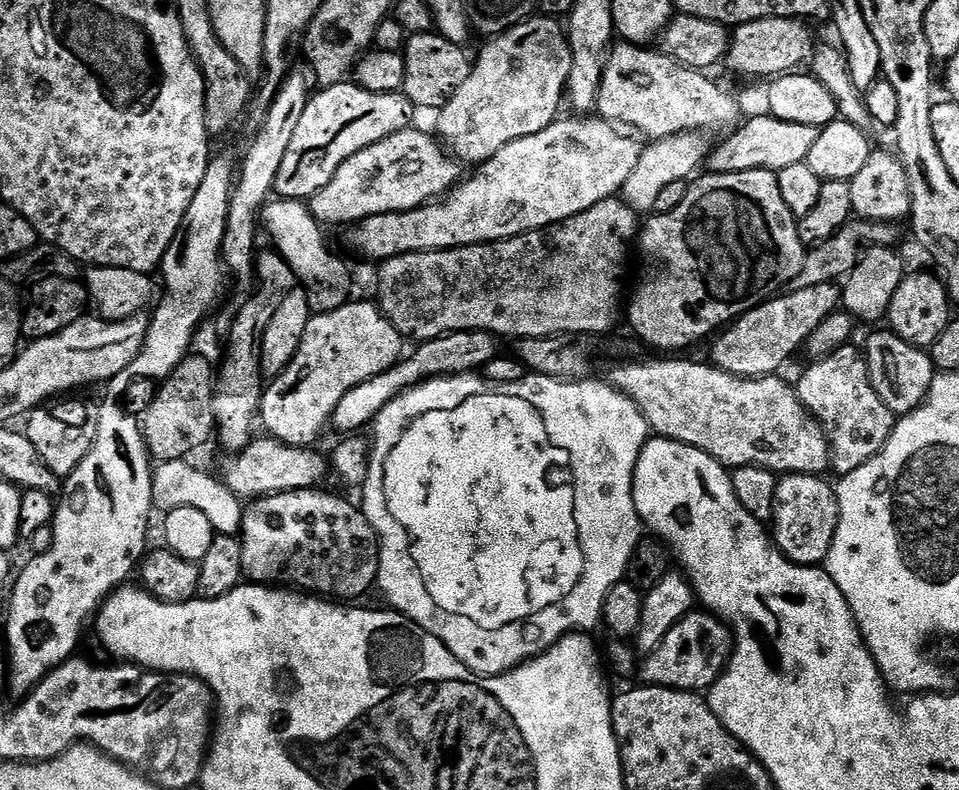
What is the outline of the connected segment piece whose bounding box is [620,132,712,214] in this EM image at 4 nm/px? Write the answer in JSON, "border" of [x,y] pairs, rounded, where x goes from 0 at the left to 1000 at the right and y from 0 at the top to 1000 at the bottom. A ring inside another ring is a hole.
{"border":[[[713,167],[677,181],[668,191],[665,209],[661,210],[660,219],[648,238],[651,256],[669,271],[681,267],[691,237],[699,235],[702,230],[717,228],[729,211],[732,213],[737,206],[742,189],[742,180],[739,177],[741,176],[733,167]]]}

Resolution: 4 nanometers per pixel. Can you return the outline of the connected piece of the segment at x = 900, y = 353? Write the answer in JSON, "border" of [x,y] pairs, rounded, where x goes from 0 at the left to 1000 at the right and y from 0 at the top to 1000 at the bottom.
{"border":[[[929,418],[921,419],[911,422],[906,428],[905,437],[900,437],[899,444],[905,454],[907,484],[911,489],[911,494],[916,494],[916,504],[920,504],[920,509],[924,509],[924,514],[929,519],[930,525],[937,529],[947,525],[948,522],[951,522],[968,505],[968,495],[978,472],[976,465],[972,462],[971,449],[965,442],[955,441],[949,433],[936,428],[934,422]]]}

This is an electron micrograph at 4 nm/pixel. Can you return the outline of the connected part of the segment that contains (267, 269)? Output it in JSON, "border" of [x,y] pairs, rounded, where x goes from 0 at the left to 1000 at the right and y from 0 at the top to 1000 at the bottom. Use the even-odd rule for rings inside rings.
{"border":[[[288,316],[282,319],[272,318],[267,325],[266,353],[270,363],[263,371],[263,376],[254,384],[248,392],[248,397],[242,404],[242,415],[236,422],[238,442],[234,446],[234,457],[227,461],[227,475],[223,481],[223,500],[221,503],[221,518],[225,525],[224,551],[229,552],[229,562],[235,567],[235,573],[245,575],[253,570],[255,565],[263,561],[265,548],[263,541],[268,541],[271,525],[271,506],[275,501],[277,478],[271,472],[271,459],[273,458],[273,428],[277,423],[277,413],[282,413],[282,403],[286,403],[286,392],[294,382],[294,377],[300,368],[310,363],[311,353],[300,332],[296,329]]]}

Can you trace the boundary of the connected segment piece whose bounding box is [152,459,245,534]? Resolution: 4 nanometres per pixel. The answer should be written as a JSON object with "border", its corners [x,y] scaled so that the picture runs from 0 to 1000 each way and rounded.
{"border":[[[195,581],[172,582],[164,586],[158,595],[158,637],[168,649],[174,651],[184,643],[198,641],[202,646],[211,646],[215,656],[225,667],[226,675],[246,676],[249,675],[254,659],[255,639],[249,628],[246,628],[236,616],[230,606],[212,597],[209,592],[196,587]]]}

